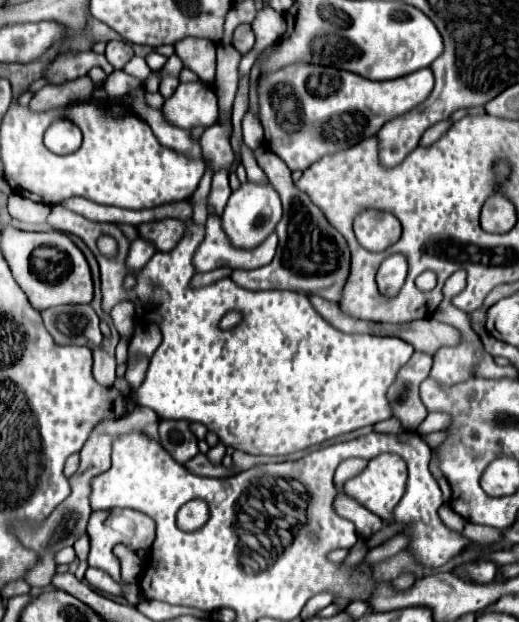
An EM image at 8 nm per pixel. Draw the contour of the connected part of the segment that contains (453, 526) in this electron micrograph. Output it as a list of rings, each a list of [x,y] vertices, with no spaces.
[[[441,506],[441,508],[439,508],[439,518],[441,518],[441,522],[443,522],[449,530],[453,530],[453,532],[461,532],[463,526],[465,526],[465,520],[463,520],[459,514],[455,514],[449,506]]]

